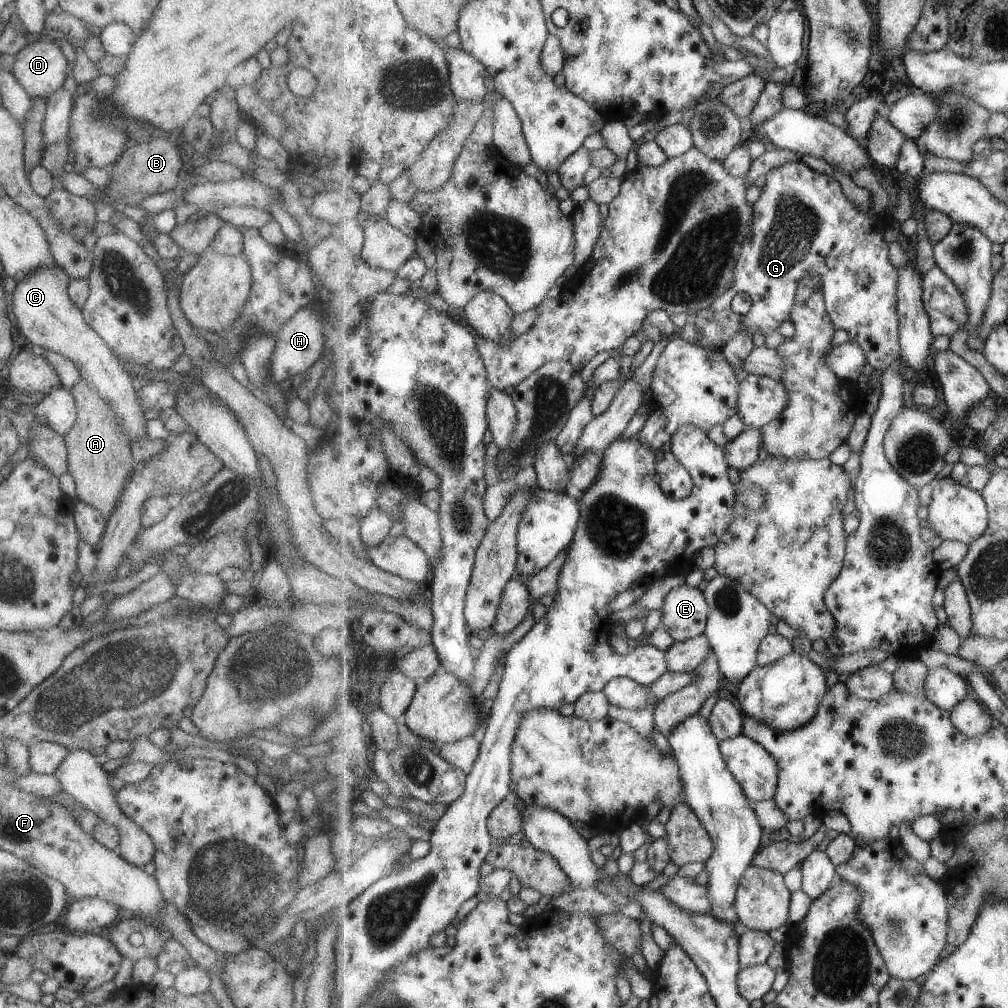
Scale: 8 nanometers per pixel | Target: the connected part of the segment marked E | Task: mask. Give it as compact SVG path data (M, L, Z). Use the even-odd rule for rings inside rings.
M683 583L671 589L661 607L661 622L676 641L705 634L711 606L703 591Z

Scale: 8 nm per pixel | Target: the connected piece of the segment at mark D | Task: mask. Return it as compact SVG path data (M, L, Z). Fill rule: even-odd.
M35 40L15 55L11 74L31 98L43 98L61 88L69 66L60 45Z

